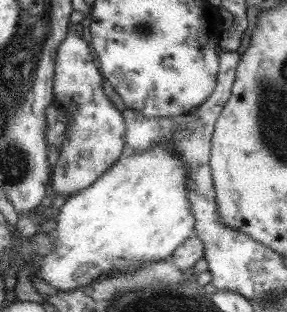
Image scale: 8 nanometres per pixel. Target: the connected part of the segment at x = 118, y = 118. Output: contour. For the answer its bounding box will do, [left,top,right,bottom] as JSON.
[48,29,125,198]

